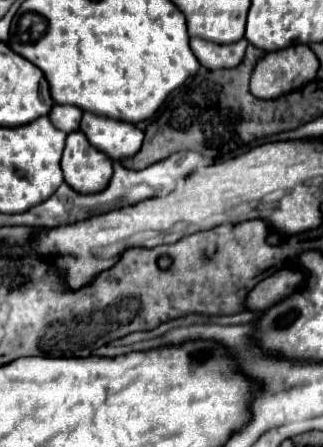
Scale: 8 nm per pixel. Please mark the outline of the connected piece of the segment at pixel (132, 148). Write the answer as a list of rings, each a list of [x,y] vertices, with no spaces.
[[[91,113],[83,115],[81,133],[85,133],[95,149],[113,161],[133,157],[143,145],[143,133],[135,125],[127,125],[123,121],[107,121],[107,117],[91,117]]]

